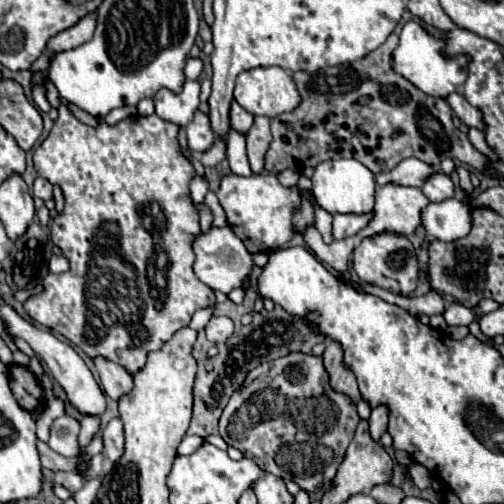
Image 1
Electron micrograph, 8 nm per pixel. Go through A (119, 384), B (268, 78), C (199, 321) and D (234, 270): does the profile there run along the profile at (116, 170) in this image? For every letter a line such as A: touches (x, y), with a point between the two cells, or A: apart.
A: touches (114, 362)
B: apart
C: touches (197, 310)
D: touches (194, 263)

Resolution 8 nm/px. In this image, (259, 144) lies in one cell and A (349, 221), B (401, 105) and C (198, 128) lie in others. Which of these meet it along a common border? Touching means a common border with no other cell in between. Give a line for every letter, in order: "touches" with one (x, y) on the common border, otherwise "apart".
A: apart
B: touches (268, 145)
C: apart

